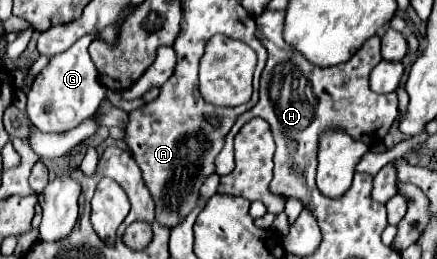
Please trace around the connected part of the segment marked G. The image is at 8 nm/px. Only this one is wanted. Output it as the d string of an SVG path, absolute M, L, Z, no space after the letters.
M81 37L67 51L51 57L51 63L35 77L29 89L29 107L37 107L33 117L37 129L45 133L65 133L81 125L81 121L93 117L99 103L105 99L107 89L101 85L97 69L87 53L91 41L91 37Z

